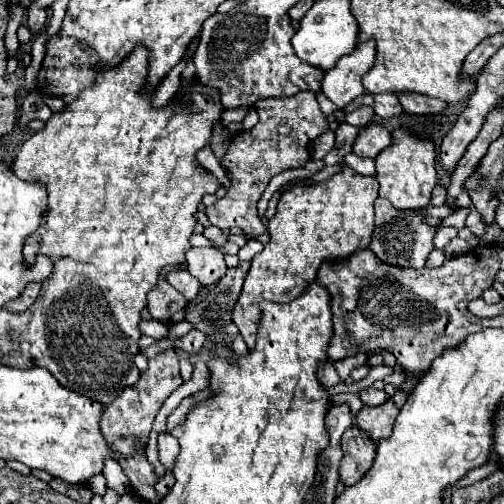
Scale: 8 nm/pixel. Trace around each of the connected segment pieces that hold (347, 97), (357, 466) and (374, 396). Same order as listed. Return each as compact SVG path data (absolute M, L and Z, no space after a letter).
M368 39L356 45L356 49L342 57L334 69L326 71L322 79L322 93L340 109L344 109L352 99L364 93L362 75L370 71L376 61L376 41Z
M352 425L342 435L342 463L340 463L340 479L344 485L354 485L370 467L376 455L376 443L366 435L364 429Z
M368 387L368 389L360 391L360 399L368 405L382 405L382 401L386 401L388 395L376 387Z

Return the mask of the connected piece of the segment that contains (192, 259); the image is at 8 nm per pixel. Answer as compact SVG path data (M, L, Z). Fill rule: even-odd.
M192 247L186 253L186 263L188 271L200 279L202 285L216 283L224 273L226 273L226 263L224 263L224 253L216 247Z

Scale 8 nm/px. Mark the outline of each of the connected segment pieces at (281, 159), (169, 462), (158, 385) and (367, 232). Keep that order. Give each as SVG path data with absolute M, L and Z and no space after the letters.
M300 91L294 97L260 99L254 109L258 111L260 121L250 131L238 133L224 155L224 167L230 169L230 189L222 199L206 207L212 225L222 231L242 229L246 235L260 235L266 229L256 215L256 205L268 181L284 169L304 167L310 159L310 143L328 131L328 119L316 101L316 93L310 91Z
M168 431L160 433L158 435L158 453L160 453L160 463L164 465L166 471L174 471L174 463L176 463L176 457L180 453L180 447L178 447L178 439L174 435L170 435Z
M166 349L162 353L158 353L154 359L148 361L148 371L144 371L138 379L136 385L130 385L122 391L120 397L116 397L104 411L102 417L102 433L108 441L114 441L116 437L124 437L124 435L132 435L138 441L142 441L146 445L154 417L158 413L158 409L162 407L162 403L166 401L166 397L182 385L182 377L180 377L179 358L174 349Z
M342 165L342 171L334 173L324 183L306 187L296 185L282 193L278 211L268 221L270 241L252 259L240 299L232 309L232 321L242 333L248 349L254 349L262 301L290 303L316 277L324 259L340 259L370 245L376 197L376 175L364 177L348 165Z

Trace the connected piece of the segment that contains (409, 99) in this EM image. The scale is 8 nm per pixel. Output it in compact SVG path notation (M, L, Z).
M400 93L398 95L402 107L406 113L416 113L416 115L432 115L432 113L442 113L448 109L446 101L418 95L418 93Z

